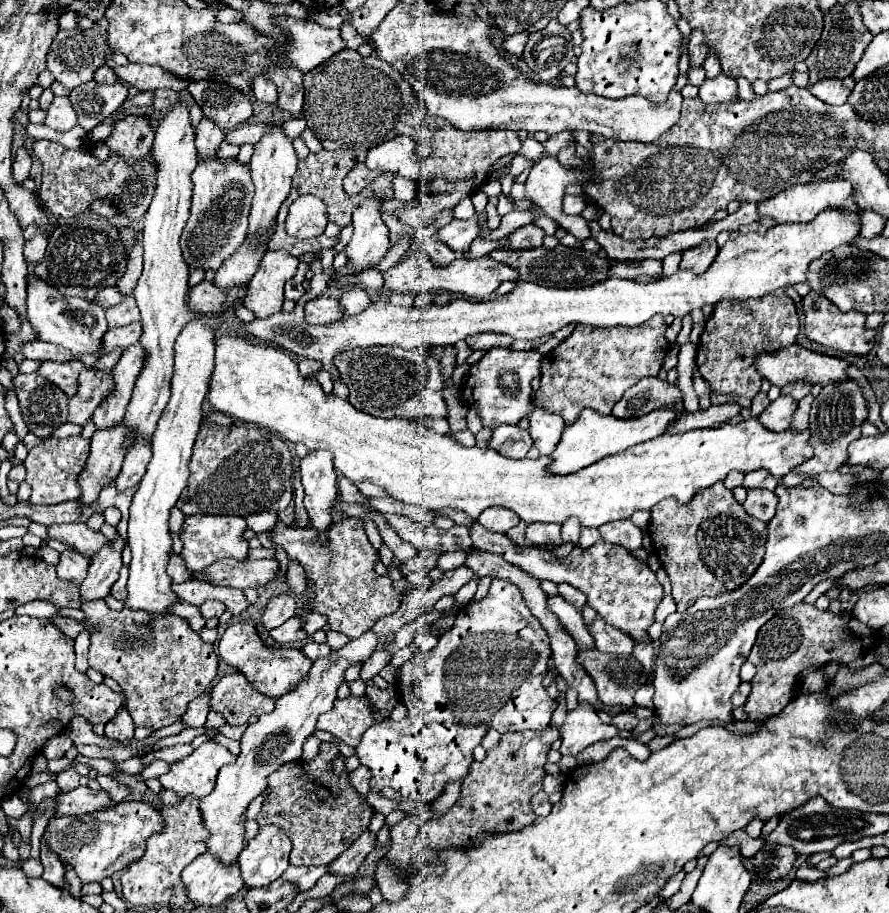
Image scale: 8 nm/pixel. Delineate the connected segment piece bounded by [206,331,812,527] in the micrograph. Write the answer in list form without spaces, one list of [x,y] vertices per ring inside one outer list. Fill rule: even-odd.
[[[226,331],[218,335],[214,345],[214,373],[208,381],[210,387],[206,395],[206,403],[214,411],[230,415],[238,421],[254,423],[274,433],[282,433],[284,439],[292,443],[304,443],[308,449],[330,449],[334,453],[334,467],[352,483],[368,479],[384,487],[398,501],[422,505],[428,509],[460,509],[472,519],[476,519],[486,507],[498,505],[512,509],[526,523],[564,523],[568,517],[578,517],[582,527],[600,527],[608,521],[628,519],[636,509],[650,511],[652,505],[666,497],[676,497],[680,503],[688,503],[698,489],[710,487],[716,481],[726,479],[732,469],[744,473],[768,469],[776,479],[780,479],[790,473],[798,463],[812,457],[812,447],[808,445],[808,431],[798,433],[788,429],[782,433],[772,433],[760,427],[760,423],[756,423],[756,417],[752,417],[735,425],[725,423],[710,429],[694,429],[682,435],[662,435],[634,445],[628,451],[620,451],[620,455],[602,459],[592,467],[584,467],[576,473],[558,477],[546,471],[546,465],[550,463],[548,457],[540,457],[536,461],[508,459],[494,449],[462,447],[448,435],[432,433],[406,419],[380,419],[360,413],[348,401],[338,399],[336,395],[324,395],[322,387],[316,381],[306,381],[300,375],[296,361],[292,361],[284,349],[272,347],[268,343],[254,343],[250,337],[242,337],[236,331]]]

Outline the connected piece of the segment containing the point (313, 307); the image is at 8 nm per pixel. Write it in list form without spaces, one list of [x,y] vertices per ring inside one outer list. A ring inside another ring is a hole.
[[[316,297],[304,305],[304,319],[312,325],[328,325],[342,317],[342,311],[338,307],[336,299],[328,297]]]

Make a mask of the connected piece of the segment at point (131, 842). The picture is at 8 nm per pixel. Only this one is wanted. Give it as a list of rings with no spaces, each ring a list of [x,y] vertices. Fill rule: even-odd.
[[[122,801],[112,807],[78,817],[52,817],[44,829],[42,843],[66,865],[70,865],[82,883],[100,883],[112,873],[128,867],[144,853],[146,839],[152,831],[162,829],[162,819],[156,807],[140,801]]]

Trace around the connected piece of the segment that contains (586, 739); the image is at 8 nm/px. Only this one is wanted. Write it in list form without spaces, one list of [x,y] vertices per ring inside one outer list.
[[[578,705],[574,711],[568,713],[562,725],[562,755],[578,755],[588,745],[604,739],[612,739],[620,733],[618,727],[606,725],[600,721],[596,711],[590,705]]]

